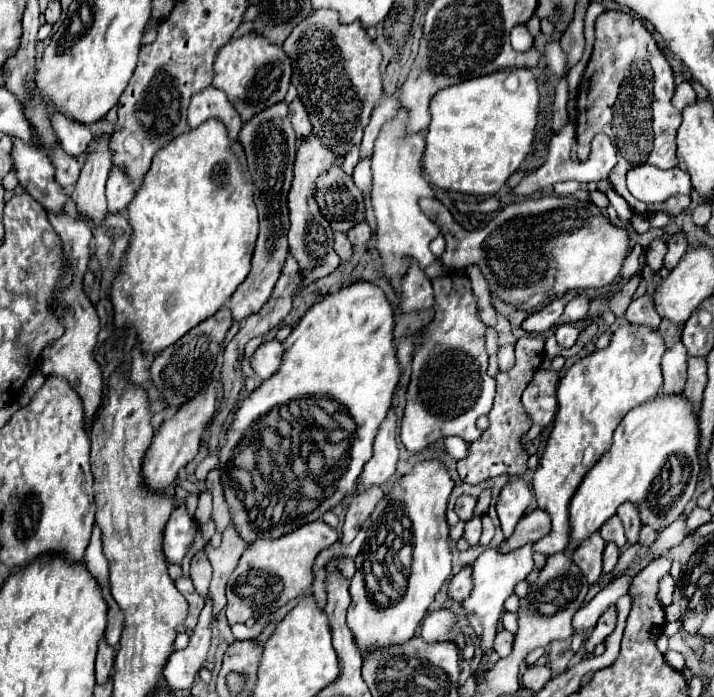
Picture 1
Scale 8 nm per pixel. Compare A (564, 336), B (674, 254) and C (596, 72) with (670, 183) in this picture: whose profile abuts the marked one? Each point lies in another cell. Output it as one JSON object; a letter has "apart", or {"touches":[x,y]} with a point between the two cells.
{"A":"apart","B":"apart","C":{"touches":[638,165]}}

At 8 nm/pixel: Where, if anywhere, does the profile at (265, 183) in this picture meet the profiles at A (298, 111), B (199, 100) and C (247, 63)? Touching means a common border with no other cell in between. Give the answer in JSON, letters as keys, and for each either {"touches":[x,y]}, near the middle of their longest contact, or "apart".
{"A":{"touches":[292,125]},"B":{"touches":[240,131]},"C":{"touches":[264,109]}}

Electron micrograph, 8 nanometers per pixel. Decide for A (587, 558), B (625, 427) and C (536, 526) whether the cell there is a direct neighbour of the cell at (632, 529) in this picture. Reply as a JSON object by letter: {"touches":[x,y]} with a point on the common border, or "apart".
{"A":"apart","B":{"touches":[635,509]},"C":"apart"}

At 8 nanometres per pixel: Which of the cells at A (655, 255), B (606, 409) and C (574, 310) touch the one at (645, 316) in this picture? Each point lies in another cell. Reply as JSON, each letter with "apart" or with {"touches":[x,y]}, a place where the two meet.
{"A":"apart","B":{"touches":[640,325]},"C":"apart"}

